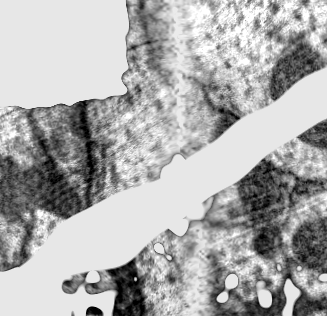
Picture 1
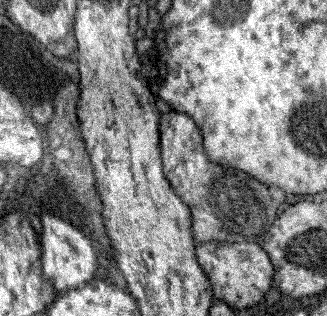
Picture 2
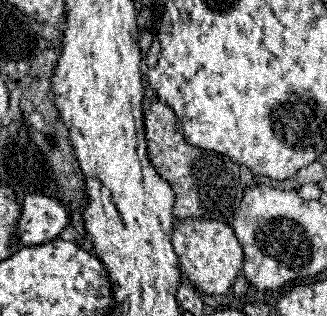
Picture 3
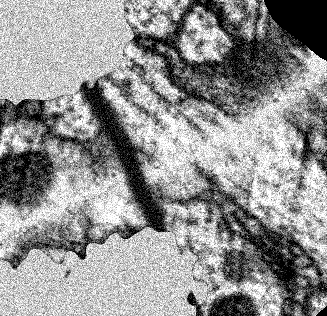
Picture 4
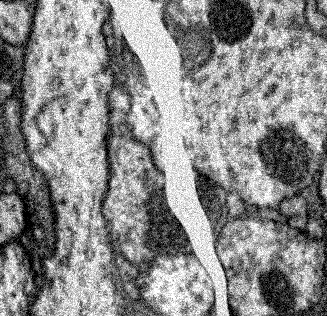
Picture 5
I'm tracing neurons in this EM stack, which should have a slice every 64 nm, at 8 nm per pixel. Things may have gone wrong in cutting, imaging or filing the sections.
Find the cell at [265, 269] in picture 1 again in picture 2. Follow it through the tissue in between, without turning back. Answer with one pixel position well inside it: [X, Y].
[240, 274]

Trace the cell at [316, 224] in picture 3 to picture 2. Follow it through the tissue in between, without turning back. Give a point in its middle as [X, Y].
[319, 247]

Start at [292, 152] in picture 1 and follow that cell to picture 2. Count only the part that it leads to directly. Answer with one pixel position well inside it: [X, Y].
[273, 68]

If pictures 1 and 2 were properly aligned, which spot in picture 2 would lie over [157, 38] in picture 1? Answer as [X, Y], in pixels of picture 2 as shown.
[142, 55]

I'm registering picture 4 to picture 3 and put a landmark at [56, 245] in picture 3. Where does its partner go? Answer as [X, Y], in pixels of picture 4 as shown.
[168, 22]

